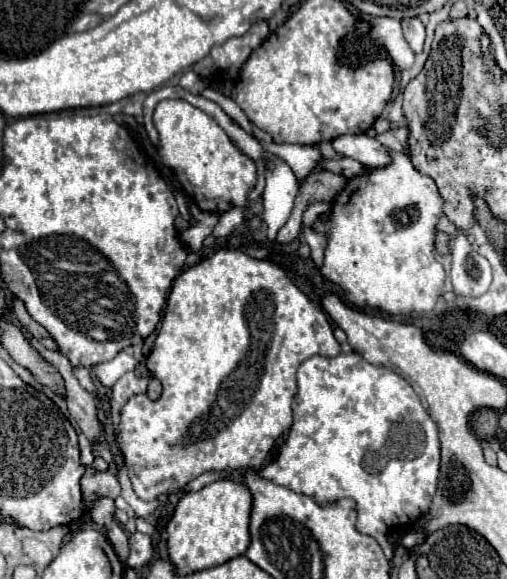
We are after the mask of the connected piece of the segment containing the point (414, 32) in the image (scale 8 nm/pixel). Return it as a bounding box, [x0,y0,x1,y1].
[402,18,424,54]

